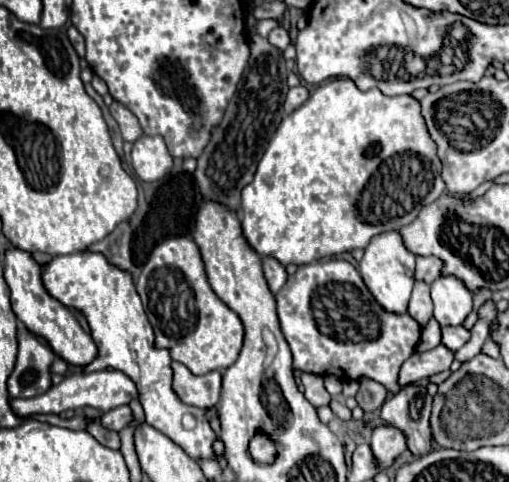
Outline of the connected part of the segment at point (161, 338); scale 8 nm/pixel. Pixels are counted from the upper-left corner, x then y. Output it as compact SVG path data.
M173 236L157 244L147 260L147 264L141 270L141 276L137 278L137 292L143 300L145 312L151 320L151 326L155 330L155 344L161 348L169 348L171 358L175 362L185 364L193 374L207 374L213 370L227 370L239 356L239 350L243 346L243 322L241 318L219 300L219 296L211 290L207 282L207 274L201 262L201 254L197 244L191 236Z

